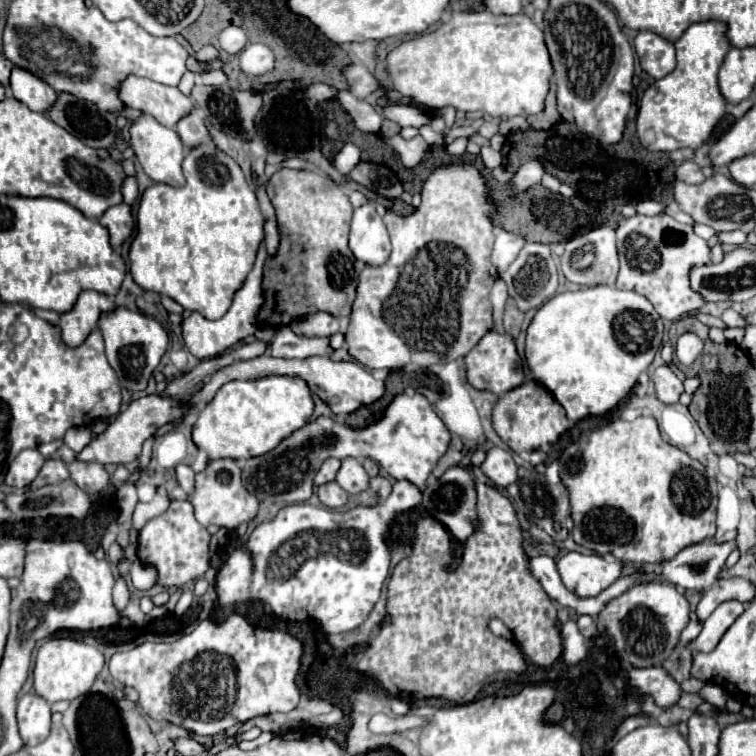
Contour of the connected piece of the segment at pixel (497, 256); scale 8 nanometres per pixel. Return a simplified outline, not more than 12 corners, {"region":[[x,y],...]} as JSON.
{"region":[[493,223],[493,255],[491,261],[505,271],[525,245],[515,235]]}

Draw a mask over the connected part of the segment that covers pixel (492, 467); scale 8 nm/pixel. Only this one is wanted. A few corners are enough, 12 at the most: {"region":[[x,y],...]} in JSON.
{"region":[[493,447],[481,471],[505,489],[517,479],[507,449]]}

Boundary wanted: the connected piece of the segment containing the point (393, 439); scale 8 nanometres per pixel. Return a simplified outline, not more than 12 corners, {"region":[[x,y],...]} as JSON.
{"region":[[413,389],[351,429],[319,417],[241,461],[261,503],[297,503],[329,457],[423,487],[449,431]]}

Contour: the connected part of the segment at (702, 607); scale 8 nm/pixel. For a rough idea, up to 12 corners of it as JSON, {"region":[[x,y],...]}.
{"region":[[719,579],[695,607],[703,623],[723,601],[753,601],[745,579]]}

